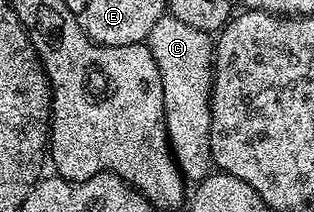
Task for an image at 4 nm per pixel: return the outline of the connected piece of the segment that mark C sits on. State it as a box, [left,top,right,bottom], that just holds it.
[147,16,214,183]

